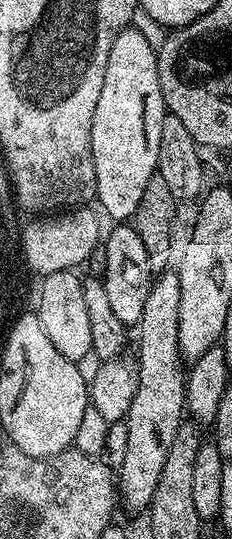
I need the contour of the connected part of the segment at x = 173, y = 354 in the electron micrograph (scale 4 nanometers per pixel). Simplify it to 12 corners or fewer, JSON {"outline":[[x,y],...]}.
{"outline":[[179,278],[149,287],[119,492],[153,501],[186,411]]}

